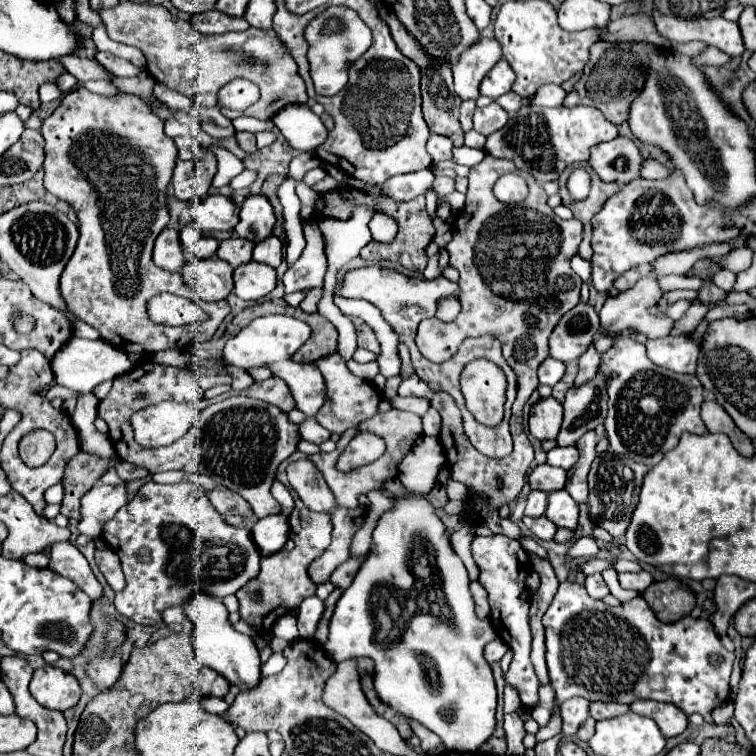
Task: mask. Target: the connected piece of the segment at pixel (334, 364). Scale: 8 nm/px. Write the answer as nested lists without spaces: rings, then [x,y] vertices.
[[[338,353],[322,357],[320,361],[316,361],[316,365],[322,369],[322,377],[326,379],[326,385],[328,385],[326,403],[322,405],[316,415],[316,420],[320,425],[332,433],[344,433],[346,429],[358,427],[362,421],[366,421],[378,413],[378,403],[382,399],[380,391],[370,381],[364,381],[364,379],[352,375],[346,367],[346,361]]]

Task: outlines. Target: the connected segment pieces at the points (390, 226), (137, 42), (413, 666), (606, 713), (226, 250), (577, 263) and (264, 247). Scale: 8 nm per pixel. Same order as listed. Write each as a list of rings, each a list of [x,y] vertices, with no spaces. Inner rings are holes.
[[[380,215],[380,217],[372,217],[370,223],[368,223],[370,231],[372,231],[372,239],[374,241],[380,241],[380,243],[388,243],[396,237],[398,233],[398,225],[396,225],[396,219],[392,217],[386,217],[386,215]]]
[[[122,1],[112,9],[102,9],[98,15],[106,23],[110,39],[134,45],[144,53],[148,59],[150,75],[152,65],[156,65],[162,73],[164,85],[188,95],[204,107],[216,107],[218,91],[238,77],[244,77],[260,87],[260,99],[242,111],[250,117],[272,119],[278,107],[306,103],[306,87],[298,75],[298,65],[274,29],[250,27],[244,33],[202,35],[192,23],[174,17],[166,7],[134,1]]]
[[[428,435],[418,437],[416,445],[400,461],[398,479],[410,495],[394,497],[394,507],[378,517],[368,557],[336,603],[324,649],[336,663],[356,657],[372,659],[374,689],[384,705],[434,731],[448,751],[474,753],[490,739],[496,727],[496,685],[492,669],[484,659],[484,645],[496,639],[496,631],[488,619],[476,617],[468,571],[454,553],[442,519],[426,499],[444,463],[446,455],[440,439]]]
[[[590,703],[590,715],[596,721],[610,719],[610,717],[620,717],[628,711],[628,705],[622,703]]]
[[[230,237],[230,239],[220,243],[216,255],[222,261],[230,263],[232,267],[238,267],[238,265],[244,265],[244,263],[248,263],[252,259],[252,247],[254,245],[250,241],[246,241],[246,239],[242,239],[242,237]]]
[[[576,255],[576,257],[572,259],[572,269],[576,271],[576,275],[578,275],[584,283],[590,281],[590,263],[584,261],[580,255]]]
[[[270,235],[266,241],[258,243],[254,247],[254,261],[266,263],[270,267],[278,267],[282,261],[282,241],[274,235]]]

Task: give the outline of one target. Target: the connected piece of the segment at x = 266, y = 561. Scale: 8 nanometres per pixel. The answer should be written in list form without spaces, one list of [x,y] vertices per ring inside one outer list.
[[[296,501],[294,511],[288,517],[288,525],[290,525],[290,539],[296,543],[296,547],[286,553],[286,555],[270,555],[270,557],[262,557],[260,561],[260,573],[258,577],[254,577],[252,581],[248,581],[248,585],[244,585],[244,589],[240,589],[236,593],[238,601],[240,601],[240,615],[246,623],[250,623],[260,637],[256,637],[256,645],[264,647],[266,641],[266,631],[272,629],[272,625],[276,623],[278,617],[290,613],[294,607],[300,605],[300,601],[304,601],[304,597],[314,595],[316,591],[316,583],[308,577],[308,565],[320,557],[324,553],[324,549],[330,545],[330,533],[332,533],[332,521],[328,513],[314,513],[308,507],[304,507],[300,501]]]

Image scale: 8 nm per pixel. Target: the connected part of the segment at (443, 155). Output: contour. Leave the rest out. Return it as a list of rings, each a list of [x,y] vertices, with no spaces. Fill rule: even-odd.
[[[430,135],[428,139],[428,153],[432,155],[432,159],[438,163],[438,161],[446,161],[446,159],[452,159],[452,141],[448,137],[442,137],[442,135]]]

